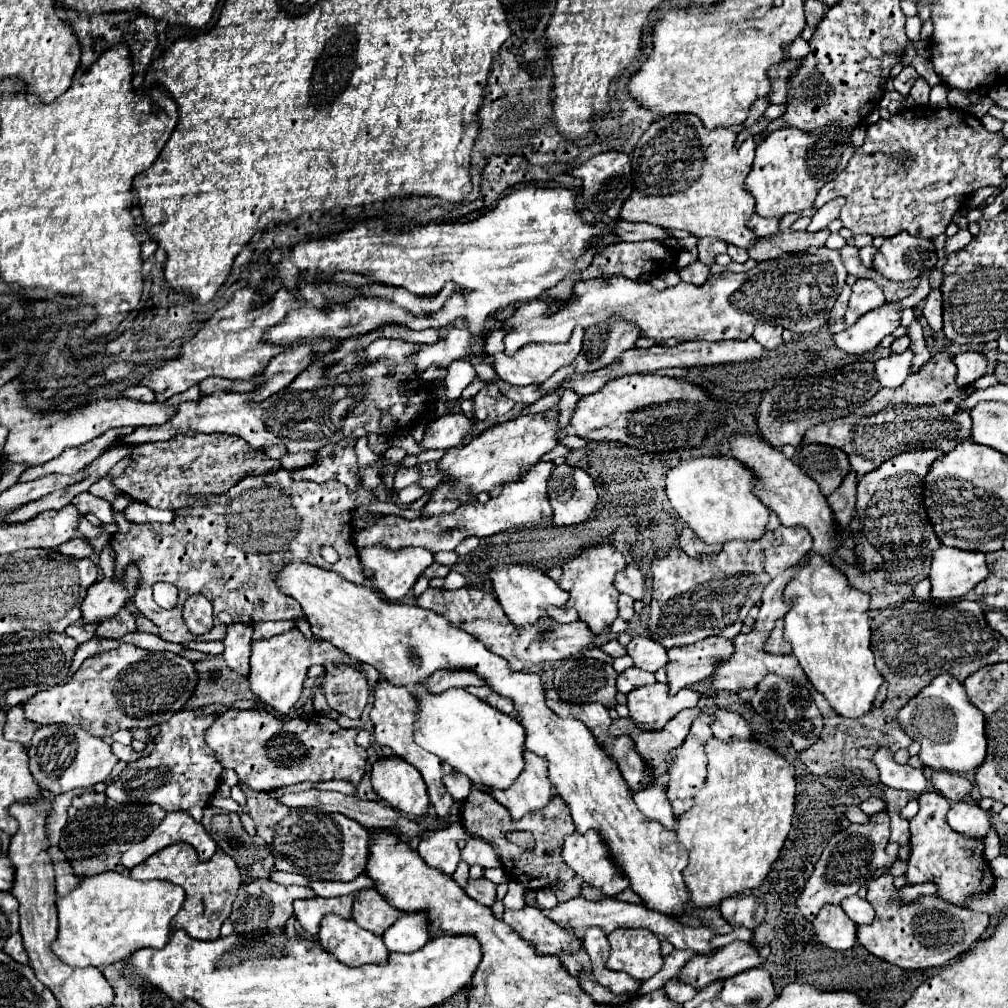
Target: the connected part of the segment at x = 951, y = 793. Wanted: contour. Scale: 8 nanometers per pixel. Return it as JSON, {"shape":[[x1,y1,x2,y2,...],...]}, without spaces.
{"shape":[[934,772,932,786,938,794,952,802,960,802,972,792,972,782,966,776,952,774,952,772]]}

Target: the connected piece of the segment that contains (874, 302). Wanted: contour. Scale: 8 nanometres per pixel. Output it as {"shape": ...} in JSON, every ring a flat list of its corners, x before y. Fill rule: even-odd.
{"shape":[[858,278,856,284,852,286,852,296,850,296,848,310,844,314,844,322,848,326,856,324,860,316,864,316,866,312,870,312,874,308,880,308,882,304,886,304,886,298,884,298,884,292,880,290,880,286,872,280]]}

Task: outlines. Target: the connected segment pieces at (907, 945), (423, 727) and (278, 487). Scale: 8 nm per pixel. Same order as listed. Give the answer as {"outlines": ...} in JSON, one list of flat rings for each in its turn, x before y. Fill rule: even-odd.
{"outlines":[[[888,874,870,882,866,900,872,904,876,918,868,926,858,926,858,942,874,956,904,970,944,966,976,944,988,928,986,914,978,914,970,908,950,906,938,896,920,896,910,904,902,904,892,884,892,876]],[[416,684,414,694,418,698,418,720,414,730,416,744,448,762,456,772,466,774,484,790,506,790,516,782,524,770,526,750,526,734,520,722,462,688,450,688,442,694,428,694,424,686]],[[380,462,360,468,358,474,362,480,354,492,348,492,346,486,336,480,328,480,324,484,296,482,292,478,292,470,284,470,284,468,272,474,264,474,264,476,242,478,224,496,188,498,188,506,176,510,174,522,170,524,150,524,150,522,134,524,134,522,128,522,124,510,114,512,114,520,118,526,118,532,110,540,110,546,116,552,114,576,122,580,122,576,126,574,130,566,138,566,140,580,138,580,134,596,128,602,136,606,136,610,142,612,148,620,152,620,160,630,160,638,168,642,186,644,190,640,222,640,226,636,226,628,228,628,226,624,214,624,214,628,204,636,194,636,188,632,188,628,182,622,182,604,184,604,184,598,190,594,204,594,214,606,214,616,218,616,220,612,228,612,234,624,242,622,246,626,256,626,266,620,300,620,304,618,300,604,278,588,278,574,284,564,292,560,304,560,308,564,314,564,314,566,318,564,320,568,338,572,342,578,354,584,368,584,362,572,362,564,358,560,356,546,352,544,354,510,362,504,372,504,378,500,374,496,374,488,382,484,380,470,382,470],[324,546,332,546,340,554,340,562,328,564,324,558,320,558,322,556,320,552],[156,582,168,582,178,588,178,604,172,610,160,608,154,602,152,586]]]}

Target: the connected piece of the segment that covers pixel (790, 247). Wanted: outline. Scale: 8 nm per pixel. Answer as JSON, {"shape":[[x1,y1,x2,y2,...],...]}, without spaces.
{"shape":[[784,230,784,232,776,232,772,236,766,238,758,238,756,246,748,250,750,258,762,262,762,260,770,260,776,258,784,252,804,252,808,246,824,246,826,240,830,236,830,230,818,230,818,232,794,232,794,230]]}

